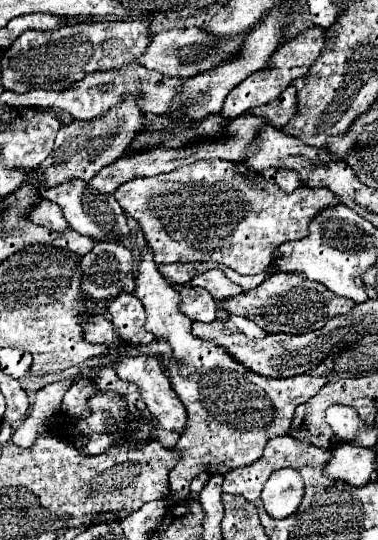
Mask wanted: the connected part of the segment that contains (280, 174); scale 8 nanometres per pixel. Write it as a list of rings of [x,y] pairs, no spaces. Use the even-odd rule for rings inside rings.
[[[269,167],[269,169],[263,169],[263,177],[265,179],[271,179],[273,183],[277,183],[283,191],[291,193],[303,185],[301,177],[297,171],[293,169],[283,169],[283,167]]]

